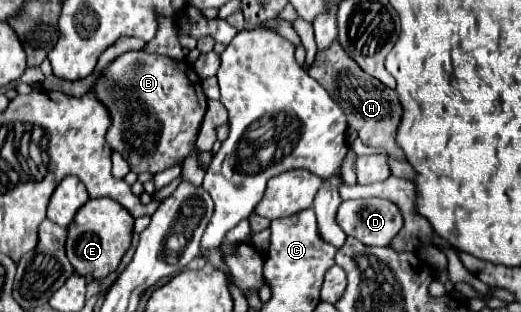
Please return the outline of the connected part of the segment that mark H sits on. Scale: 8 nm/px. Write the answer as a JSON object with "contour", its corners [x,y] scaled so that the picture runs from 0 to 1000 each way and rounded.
{"contour":[[[641,131],[633,157],[614,163],[607,176],[603,208],[591,221],[591,240],[599,240],[630,292],[630,304],[660,349],[668,375],[668,407],[687,413],[691,452],[699,465],[741,484],[741,497],[749,503],[745,522],[749,522],[752,561],[775,567],[775,574],[798,567],[798,548],[783,516],[760,516],[760,510],[775,510],[775,490],[760,458],[760,413],[772,388],[772,337],[756,285],[745,285],[733,260],[722,260],[722,247],[699,234],[691,208],[679,189],[672,189],[668,170],[649,144],[649,131]]]}

